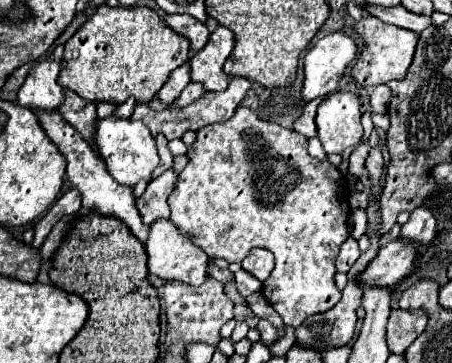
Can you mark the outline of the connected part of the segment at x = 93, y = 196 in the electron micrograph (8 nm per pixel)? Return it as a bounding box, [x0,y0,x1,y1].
[37,112,149,242]

